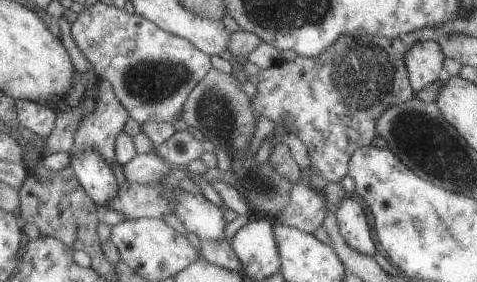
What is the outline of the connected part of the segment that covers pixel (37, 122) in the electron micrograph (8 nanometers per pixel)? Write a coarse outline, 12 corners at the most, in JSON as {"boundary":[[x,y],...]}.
{"boundary":[[18,99],[17,119],[47,139],[58,112],[36,101]]}

